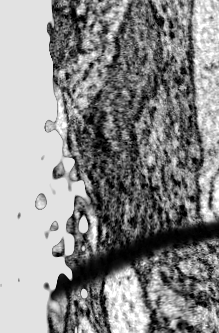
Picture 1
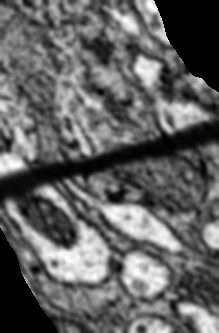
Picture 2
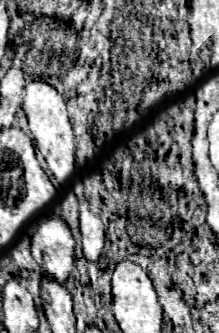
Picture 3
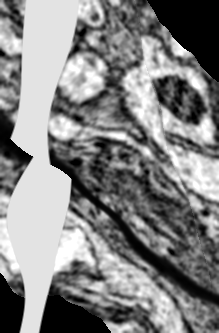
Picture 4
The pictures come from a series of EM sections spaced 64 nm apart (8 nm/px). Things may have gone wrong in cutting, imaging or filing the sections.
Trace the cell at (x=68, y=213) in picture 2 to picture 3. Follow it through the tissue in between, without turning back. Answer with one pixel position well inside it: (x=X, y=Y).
(x=17, y=207)

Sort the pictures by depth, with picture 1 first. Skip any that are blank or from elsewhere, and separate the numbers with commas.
1, 3, 4, 2

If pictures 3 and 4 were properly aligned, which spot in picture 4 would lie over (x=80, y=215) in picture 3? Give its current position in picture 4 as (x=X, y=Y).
(x=80, y=128)

